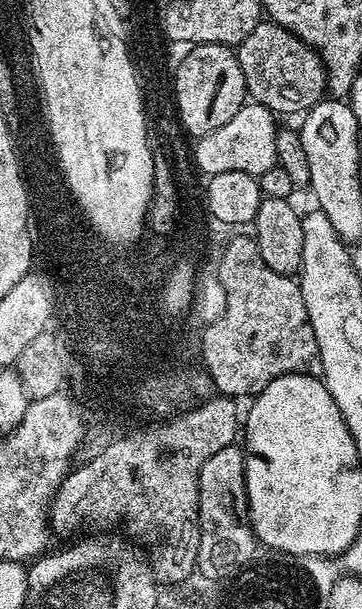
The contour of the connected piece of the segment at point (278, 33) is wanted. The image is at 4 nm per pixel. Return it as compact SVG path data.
M261 20L254 32L250 32L250 36L246 36L246 40L235 47L235 51L246 80L247 97L253 103L264 105L273 114L299 115L311 110L325 97L328 74L324 70L324 61L285 26L271 20Z

